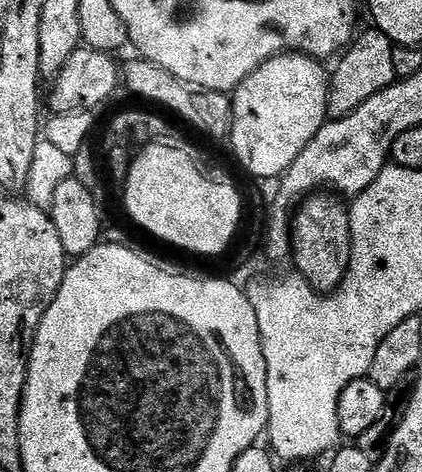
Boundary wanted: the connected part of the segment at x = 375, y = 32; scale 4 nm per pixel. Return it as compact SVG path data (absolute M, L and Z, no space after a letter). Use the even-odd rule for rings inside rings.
M368 27L365 33L360 31L355 34L352 44L339 54L335 62L336 70L333 68L330 73L327 120L337 121L358 111L358 107L362 107L366 99L374 99L374 95L396 84L398 78L394 71L395 50L396 46L378 28Z

